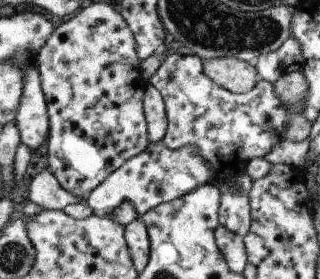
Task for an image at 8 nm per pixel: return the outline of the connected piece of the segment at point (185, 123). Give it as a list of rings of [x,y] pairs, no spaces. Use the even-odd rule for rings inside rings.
[[[183,51],[165,56],[164,63],[160,65],[158,71],[151,77],[149,83],[162,93],[169,126],[163,143],[171,150],[188,144],[197,145],[202,155],[207,159],[209,166],[215,173],[215,185],[218,185],[222,193],[222,203],[219,209],[219,220],[230,231],[245,237],[251,230],[251,199],[250,190],[254,181],[246,175],[246,165],[250,159],[266,157],[276,143],[280,143],[285,138],[289,117],[292,115],[292,108],[287,108],[275,94],[275,84],[264,79],[260,79],[258,85],[249,92],[237,94],[228,88],[222,87],[219,83],[212,81],[205,72],[205,60],[196,54],[188,54]]]

